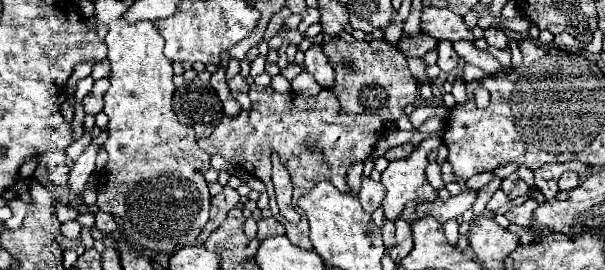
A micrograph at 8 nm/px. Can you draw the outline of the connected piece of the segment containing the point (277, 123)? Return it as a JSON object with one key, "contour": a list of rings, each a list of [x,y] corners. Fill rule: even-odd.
{"contour":[[[252,84],[250,100],[250,112],[240,112],[236,118],[222,118],[222,122],[214,128],[214,132],[208,138],[198,140],[198,146],[210,154],[220,154],[230,166],[242,168],[254,178],[262,180],[268,188],[270,210],[276,220],[282,216],[278,214],[271,180],[272,152],[278,152],[282,164],[288,168],[292,176],[294,200],[310,192],[320,180],[328,180],[340,192],[350,194],[346,182],[348,168],[356,162],[364,164],[368,160],[370,152],[374,150],[374,144],[378,142],[378,130],[380,138],[384,136],[384,122],[380,120],[380,116],[344,114],[332,90],[322,90],[320,94],[306,98],[294,92],[278,94],[270,86],[264,88]]]}

